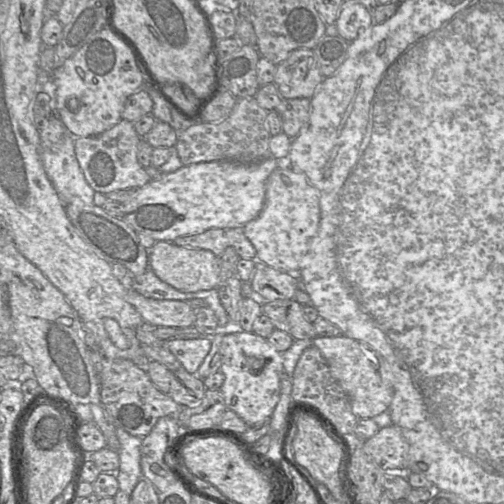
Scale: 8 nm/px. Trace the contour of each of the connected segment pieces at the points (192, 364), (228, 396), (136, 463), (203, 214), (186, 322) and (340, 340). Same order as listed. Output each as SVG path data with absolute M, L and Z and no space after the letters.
M173 338L165 342L165 347L176 357L181 366L190 374L195 374L211 349L211 338Z
M234 332L223 336L221 345L222 365L219 371L225 380L220 388L227 409L235 412L248 426L260 424L268 419L279 400L280 382L283 374L282 354L267 339L254 332Z
M116 428L119 441L119 468L115 473L120 491L131 495L142 478L141 445L142 438L130 435L121 428Z
M269 157L252 163L211 161L183 165L175 172L161 174L145 186L135 189L130 199L122 204L123 221L128 223L137 233L149 235L156 241L173 241L177 237L199 234L211 228L244 227L261 212L268 178L277 168L279 162L287 161L277 161Z
M133 288L127 291L126 300L135 307L144 323L149 326L194 326L196 315L186 301L148 298Z
M342 334L335 337L316 336L313 346L321 352L331 375L347 394L352 412L358 418L371 419L389 409L393 399L392 374L384 360L381 366L377 365L368 355L371 350Z

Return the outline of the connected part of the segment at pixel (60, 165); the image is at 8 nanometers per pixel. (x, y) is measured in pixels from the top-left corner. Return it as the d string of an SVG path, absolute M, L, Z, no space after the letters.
M52 114L47 124L39 131L40 158L44 170L64 205L74 199L81 199L85 204L94 204L96 191L88 184L75 154L75 137L61 119Z

